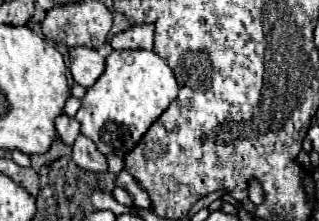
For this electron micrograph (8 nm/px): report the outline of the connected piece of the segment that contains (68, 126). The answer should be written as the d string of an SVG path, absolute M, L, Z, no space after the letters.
M60 115L56 119L56 135L62 143L66 145L72 145L74 139L80 135L80 125L72 119L72 117L66 117L66 115Z

